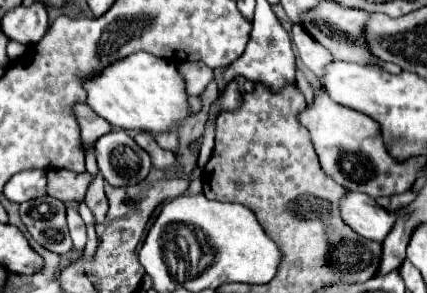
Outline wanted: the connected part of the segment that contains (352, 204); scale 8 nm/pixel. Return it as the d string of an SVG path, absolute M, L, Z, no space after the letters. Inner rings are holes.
M365 193L345 195L345 199L341 199L341 217L353 227L353 231L379 243L385 241L397 221L391 211L379 207L375 199Z

